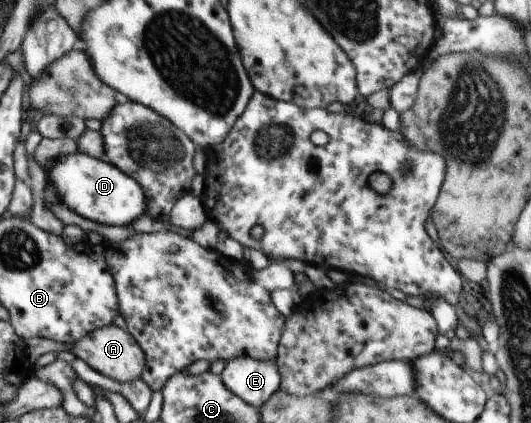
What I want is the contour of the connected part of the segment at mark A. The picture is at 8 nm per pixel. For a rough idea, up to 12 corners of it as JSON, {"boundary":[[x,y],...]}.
{"boundary":[[114,324],[74,345],[32,337],[32,365],[69,351],[113,384],[140,378],[145,353]]}

